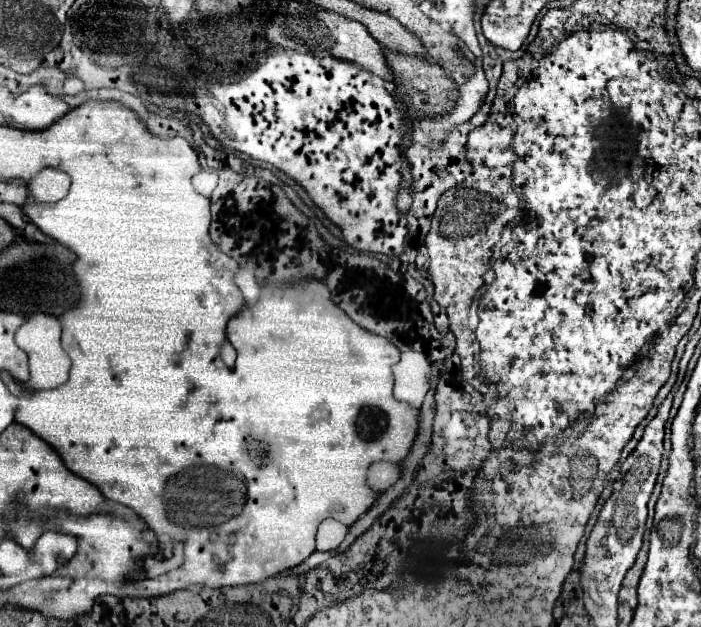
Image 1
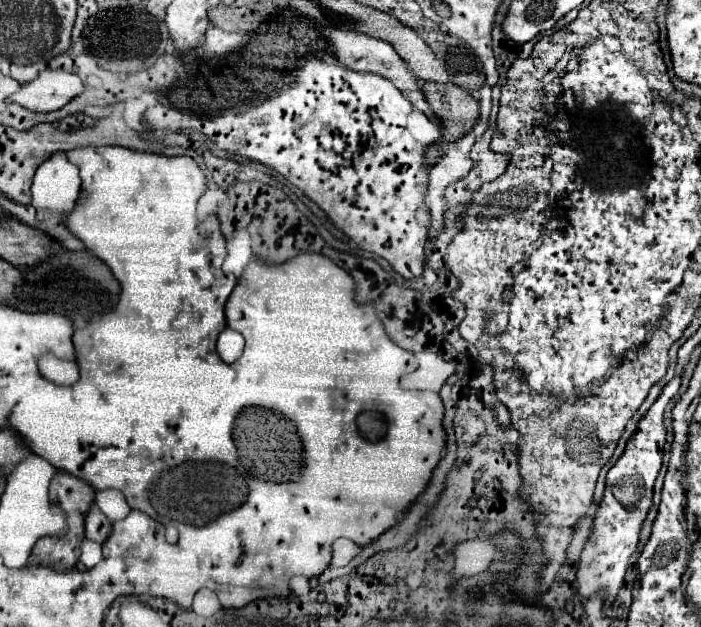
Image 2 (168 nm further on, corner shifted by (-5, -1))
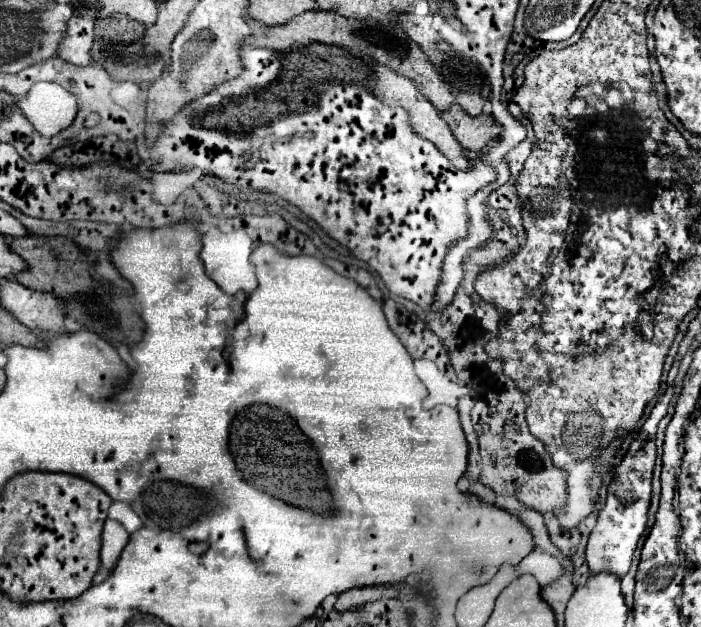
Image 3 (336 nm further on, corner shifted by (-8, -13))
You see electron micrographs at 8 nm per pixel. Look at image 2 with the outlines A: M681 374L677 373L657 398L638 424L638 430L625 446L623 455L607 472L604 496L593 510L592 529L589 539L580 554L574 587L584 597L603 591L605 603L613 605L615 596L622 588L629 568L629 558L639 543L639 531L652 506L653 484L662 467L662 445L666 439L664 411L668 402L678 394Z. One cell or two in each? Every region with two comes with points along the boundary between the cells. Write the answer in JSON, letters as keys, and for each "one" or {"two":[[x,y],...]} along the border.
{"A":"one"}

